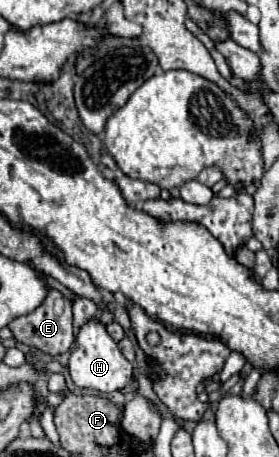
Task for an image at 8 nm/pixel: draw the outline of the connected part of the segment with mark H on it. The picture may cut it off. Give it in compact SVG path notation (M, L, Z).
M90 320L80 328L80 334L76 338L76 348L70 354L68 370L76 386L92 388L102 394L118 392L126 388L134 378L132 364L122 356L122 352L118 350L118 344L108 336L106 328L98 320Z

